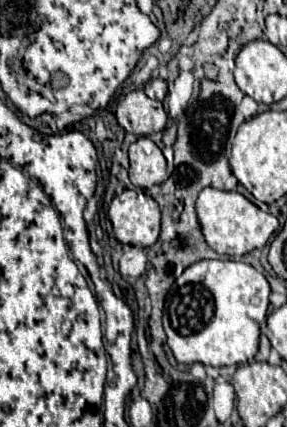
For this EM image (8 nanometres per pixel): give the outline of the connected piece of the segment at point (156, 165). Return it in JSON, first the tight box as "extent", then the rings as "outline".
{"extent":[129,138,167,188],"outline":[[[139,138],[129,146],[129,178],[139,188],[163,184],[167,174],[167,162],[159,146],[149,138]]]}

